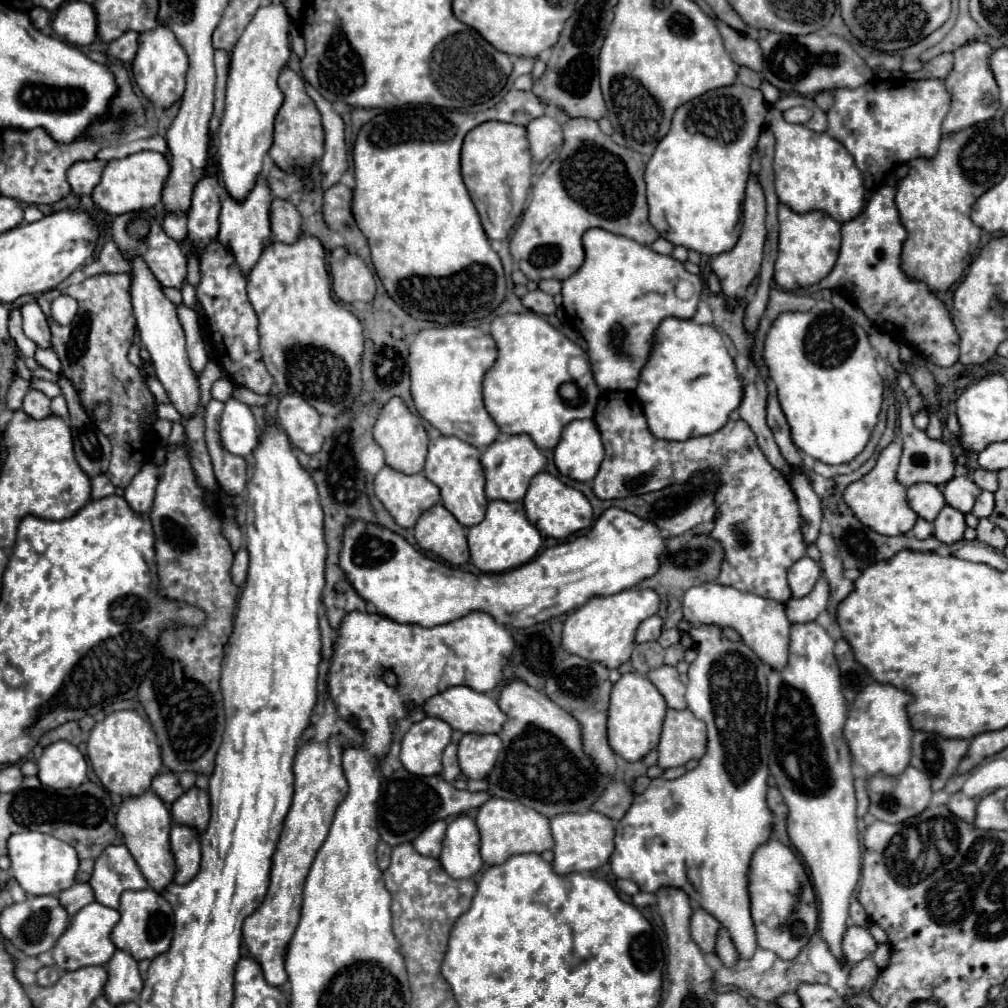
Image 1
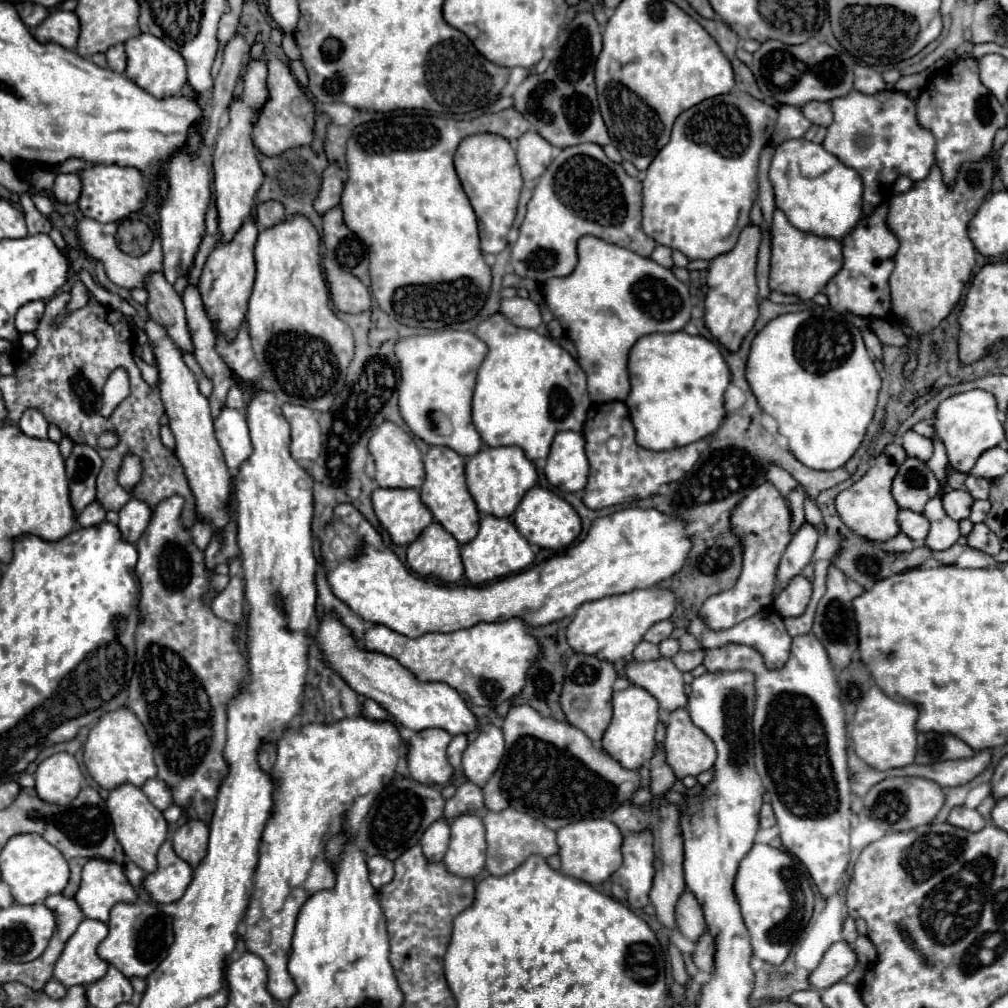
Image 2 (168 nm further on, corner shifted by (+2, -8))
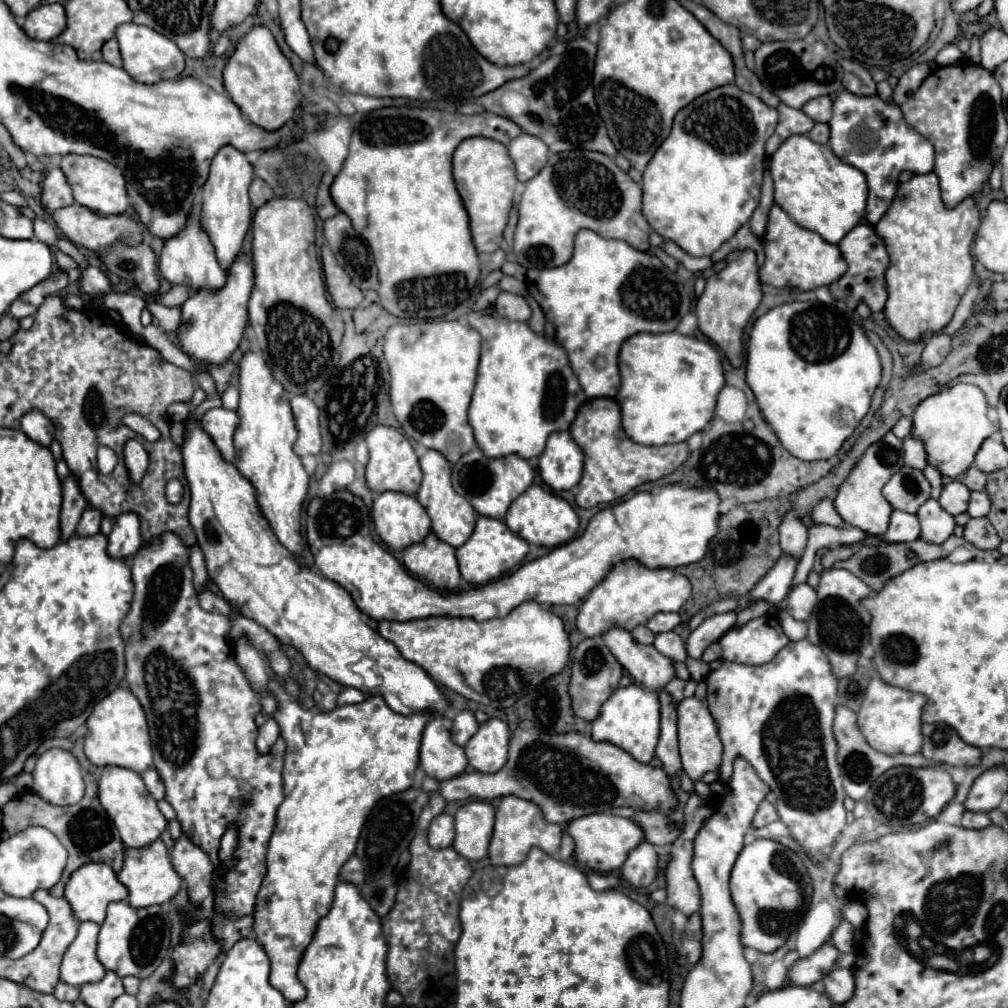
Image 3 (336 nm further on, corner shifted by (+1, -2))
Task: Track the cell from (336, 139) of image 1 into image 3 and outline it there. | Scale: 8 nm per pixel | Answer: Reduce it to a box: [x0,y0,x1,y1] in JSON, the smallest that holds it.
[317,173,339,221]

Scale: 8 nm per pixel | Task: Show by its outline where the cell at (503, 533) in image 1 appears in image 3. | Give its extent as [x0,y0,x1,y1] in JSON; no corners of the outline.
[455,517,529,585]

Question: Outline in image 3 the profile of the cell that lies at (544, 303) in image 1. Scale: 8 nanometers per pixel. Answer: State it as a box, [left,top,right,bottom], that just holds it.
[495,291,531,321]

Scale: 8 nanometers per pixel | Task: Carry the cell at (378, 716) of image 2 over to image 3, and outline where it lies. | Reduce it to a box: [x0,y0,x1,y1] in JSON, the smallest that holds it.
[337,687,365,705]

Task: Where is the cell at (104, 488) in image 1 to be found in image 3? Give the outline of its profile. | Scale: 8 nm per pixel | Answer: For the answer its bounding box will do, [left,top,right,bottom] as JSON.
[75,507,101,537]

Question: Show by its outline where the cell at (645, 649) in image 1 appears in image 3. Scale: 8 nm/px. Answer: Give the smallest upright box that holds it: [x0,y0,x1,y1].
[631,625,655,645]

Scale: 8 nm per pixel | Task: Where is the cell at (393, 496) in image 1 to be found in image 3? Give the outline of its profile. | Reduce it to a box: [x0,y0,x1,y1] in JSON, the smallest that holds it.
[373,493,431,549]

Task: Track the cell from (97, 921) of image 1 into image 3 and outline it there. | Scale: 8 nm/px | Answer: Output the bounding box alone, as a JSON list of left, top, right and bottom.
[61,921,105,987]

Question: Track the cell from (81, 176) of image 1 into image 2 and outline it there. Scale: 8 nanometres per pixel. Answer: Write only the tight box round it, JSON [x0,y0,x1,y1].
[52,173,82,203]

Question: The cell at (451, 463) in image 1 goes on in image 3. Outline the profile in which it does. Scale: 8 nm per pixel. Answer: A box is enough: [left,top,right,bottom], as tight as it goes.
[417,449,477,547]

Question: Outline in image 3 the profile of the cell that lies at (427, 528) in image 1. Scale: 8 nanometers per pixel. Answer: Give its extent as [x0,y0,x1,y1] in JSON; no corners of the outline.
[403,533,461,591]

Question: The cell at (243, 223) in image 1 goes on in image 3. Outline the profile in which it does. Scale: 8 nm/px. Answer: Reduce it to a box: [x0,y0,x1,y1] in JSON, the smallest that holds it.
[171,255,253,371]

